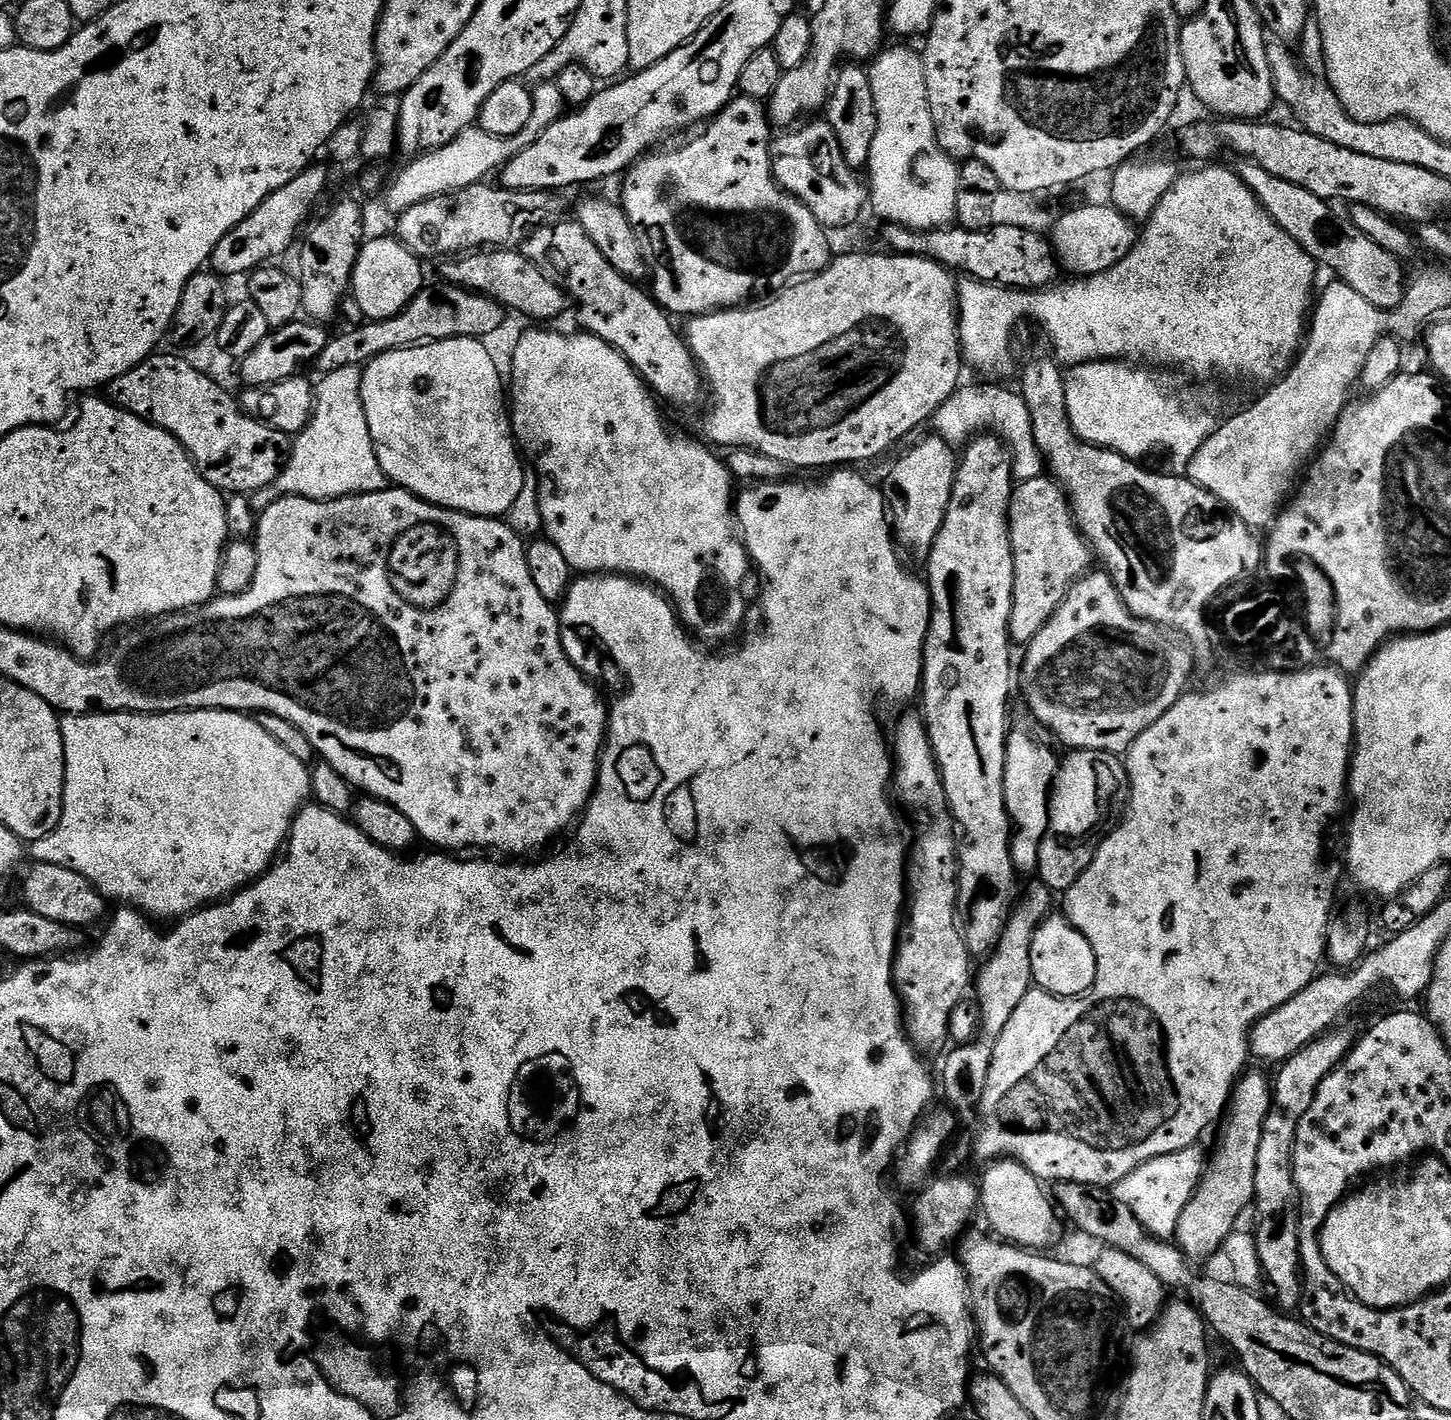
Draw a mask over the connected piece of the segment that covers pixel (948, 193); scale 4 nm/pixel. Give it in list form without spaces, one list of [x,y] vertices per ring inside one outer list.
[[[885,47],[868,68],[871,89],[874,91],[875,110],[878,114],[878,130],[875,131],[873,145],[866,174],[869,185],[871,211],[881,216],[881,221],[901,224],[918,232],[933,228],[946,228],[955,221],[958,202],[958,178],[960,169],[957,161],[947,156],[936,137],[934,118],[930,114],[930,102],[926,94],[926,70],[924,57],[912,48]]]

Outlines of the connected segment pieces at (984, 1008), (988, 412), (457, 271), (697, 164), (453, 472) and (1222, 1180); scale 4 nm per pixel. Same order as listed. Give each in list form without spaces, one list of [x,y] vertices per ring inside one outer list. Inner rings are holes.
[[[1036,882],[1028,892],[1028,897],[1021,899],[1012,909],[1008,924],[996,943],[996,948],[978,968],[978,975],[974,980],[974,999],[980,1007],[980,1024],[976,1034],[968,1043],[953,1047],[943,1057],[944,1069],[938,1072],[938,1084],[944,1087],[944,1096],[948,1099],[947,1107],[957,1117],[968,1116],[977,1111],[982,1102],[982,1093],[986,1090],[986,1078],[990,1078],[990,1066],[994,1058],[994,1046],[998,1046],[998,1038],[1002,1038],[1002,1030],[1006,1030],[1006,1022],[1018,1010],[1022,998],[1026,998],[1028,991],[1034,986],[1031,974],[1030,952],[1031,942],[1035,931],[1049,913],[1053,911],[1053,893]]]
[[[968,384],[957,388],[954,395],[936,411],[930,424],[935,435],[953,446],[964,446],[977,434],[995,434],[1008,445],[1012,453],[1012,475],[1017,481],[1038,478],[1046,468],[1034,442],[1030,410],[1019,391],[1003,388],[1000,384]]]
[[[476,250],[471,254],[461,255],[447,261],[444,268],[444,280],[455,284],[458,288],[466,288],[489,296],[491,300],[503,304],[505,309],[521,312],[532,320],[552,320],[564,312],[564,307],[570,304],[565,289],[548,280],[530,262],[520,250]]]
[[[737,95],[718,115],[707,121],[704,130],[705,132],[701,136],[694,137],[689,144],[684,144],[681,148],[674,149],[673,152],[656,150],[651,154],[641,156],[627,172],[623,173],[624,189],[621,190],[620,197],[618,197],[620,207],[628,215],[629,222],[638,234],[640,245],[644,248],[644,263],[648,265],[650,281],[652,280],[650,295],[665,312],[673,317],[703,316],[705,312],[747,305],[751,301],[748,300],[751,296],[765,295],[764,297],[767,297],[769,294],[779,294],[793,282],[799,281],[801,278],[815,276],[817,272],[821,272],[834,256],[834,252],[828,249],[829,233],[826,229],[816,221],[808,207],[797,196],[791,196],[789,192],[784,191],[776,177],[772,175],[773,155],[770,149],[774,139],[774,128],[770,123],[765,105],[761,101]]]
[[[467,336],[457,340],[437,340],[427,344],[418,344],[411,348],[381,352],[378,358],[369,360],[364,368],[362,378],[362,406],[366,410],[366,422],[370,426],[370,438],[374,442],[374,450],[378,454],[378,462],[388,476],[389,481],[397,488],[405,488],[413,492],[420,500],[428,504],[436,504],[440,508],[449,508],[452,512],[464,512],[468,516],[507,517],[508,512],[519,501],[526,475],[526,464],[518,451],[516,437],[512,435],[510,408],[506,403],[506,384],[500,381],[500,372],[496,369],[496,360],[488,353],[483,339]]]
[[[1249,1071],[1240,1077],[1232,1090],[1226,1115],[1223,1117],[1224,1133],[1220,1136],[1220,1149],[1210,1156],[1210,1163],[1196,1193],[1178,1218],[1175,1243],[1189,1261],[1204,1260],[1221,1251],[1223,1242],[1237,1227],[1236,1219],[1244,1207],[1256,1199],[1254,1194],[1254,1166],[1258,1162],[1258,1142],[1262,1142],[1262,1126],[1272,1108],[1272,1085],[1269,1077]]]

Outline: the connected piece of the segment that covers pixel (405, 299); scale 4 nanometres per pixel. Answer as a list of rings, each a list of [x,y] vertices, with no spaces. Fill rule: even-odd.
[[[389,236],[365,239],[354,266],[350,294],[358,300],[368,320],[394,318],[426,284],[424,272],[420,269],[421,257],[412,253],[399,239]]]

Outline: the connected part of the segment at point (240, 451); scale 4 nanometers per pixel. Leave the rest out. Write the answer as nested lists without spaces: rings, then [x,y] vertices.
[[[153,354],[142,361],[134,370],[114,378],[107,385],[106,396],[122,410],[142,418],[148,424],[166,430],[188,452],[196,468],[214,487],[225,494],[245,492],[251,494],[270,486],[280,476],[280,471],[287,464],[292,451],[292,440],[289,433],[271,428],[261,420],[255,420],[240,407],[237,397],[231,396],[220,384],[215,384],[204,372],[199,372],[188,360],[180,356],[160,356]]]

